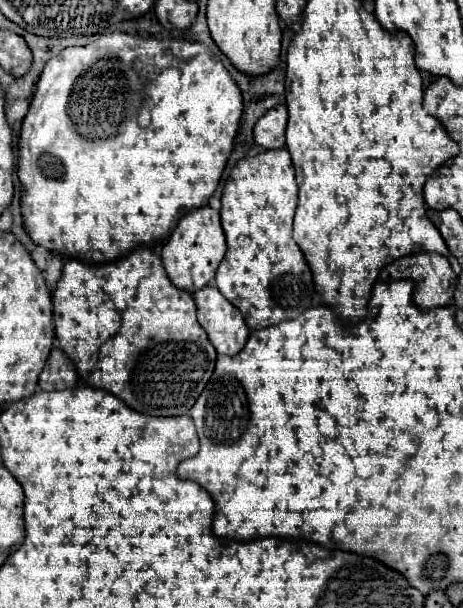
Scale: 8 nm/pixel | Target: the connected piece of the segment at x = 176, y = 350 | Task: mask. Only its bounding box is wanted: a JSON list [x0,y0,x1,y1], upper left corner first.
[52,249,216,417]

